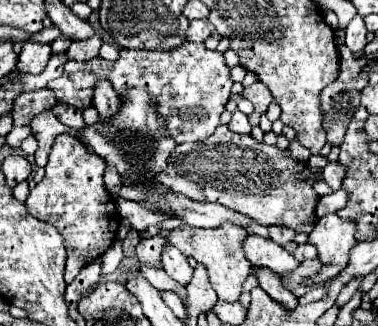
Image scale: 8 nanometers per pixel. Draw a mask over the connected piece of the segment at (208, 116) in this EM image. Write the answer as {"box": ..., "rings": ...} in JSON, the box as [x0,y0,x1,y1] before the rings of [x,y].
{"box":[47,42,232,144],"rings":[[[184,42],[182,46],[178,46],[170,52],[168,50],[128,50],[128,48],[122,48],[116,62],[108,62],[102,58],[82,62],[70,60],[70,62],[66,62],[66,70],[64,70],[62,78],[49,82],[47,87],[54,92],[58,102],[72,104],[78,110],[84,110],[84,108],[92,106],[94,82],[98,82],[102,78],[112,82],[118,96],[122,94],[122,90],[128,90],[128,88],[146,90],[150,94],[150,98],[154,98],[154,106],[158,106],[158,116],[162,116],[162,120],[166,122],[166,130],[168,130],[170,138],[174,138],[176,144],[206,140],[220,124],[220,114],[226,110],[226,102],[230,98],[230,88],[232,88],[230,68],[226,66],[224,56],[216,50],[206,50],[202,44],[196,44],[196,42]]]}

